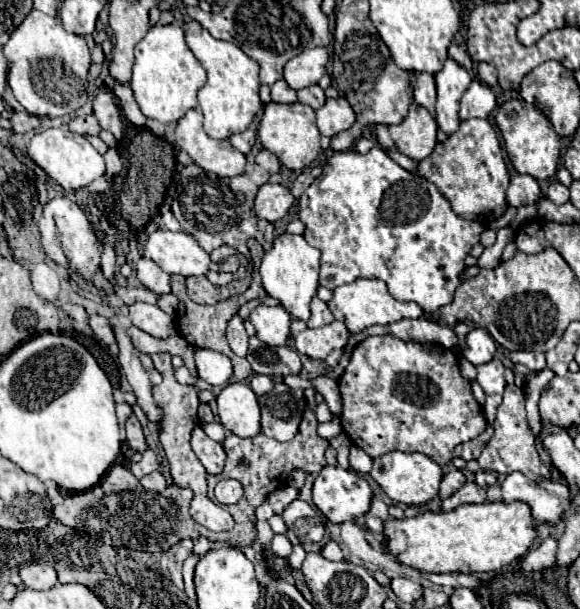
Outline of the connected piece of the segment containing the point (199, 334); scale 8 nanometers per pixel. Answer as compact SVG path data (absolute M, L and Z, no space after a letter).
M249 239L247 245L249 245L249 251L251 251L254 265L252 268L251 287L249 287L243 295L233 295L233 297L229 297L227 301L221 301L221 303L211 305L211 307L209 307L209 305L197 305L197 303L191 301L189 295L187 295L185 277L181 277L181 275L171 275L171 281L173 281L173 293L175 293L177 299L179 299L179 307L177 307L177 311L175 311L175 321L177 321L179 335L181 335L189 345L193 345L193 347L205 347L205 349L213 349L213 351L221 351L221 353L225 353L225 355L231 359L231 363L233 363L233 377L239 379L239 381L251 377L253 369L251 369L251 365L249 365L247 359L237 357L237 355L229 349L227 339L225 339L225 329L227 329L229 319L239 311L241 305L245 305L245 303L251 301L251 299L263 299L263 297L267 297L267 293L265 293L265 289L263 289L263 283L259 274L261 259L263 259L263 253L265 253L265 251L263 251L263 247L261 247L255 239Z

